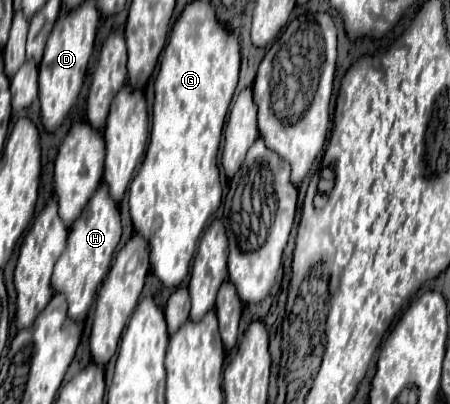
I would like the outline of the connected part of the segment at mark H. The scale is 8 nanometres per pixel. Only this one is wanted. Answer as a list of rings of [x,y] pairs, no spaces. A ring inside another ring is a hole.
[[[101,183],[97,193],[91,197],[87,207],[83,209],[81,217],[73,223],[67,239],[67,249],[55,263],[55,271],[51,277],[51,287],[53,293],[63,293],[67,297],[69,305],[69,319],[75,323],[83,323],[91,305],[95,303],[97,291],[107,277],[111,263],[113,263],[113,253],[119,245],[121,239],[121,217],[117,203],[111,201],[107,193],[107,185]]]

